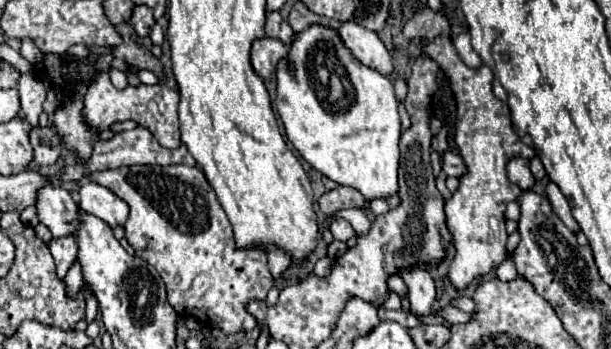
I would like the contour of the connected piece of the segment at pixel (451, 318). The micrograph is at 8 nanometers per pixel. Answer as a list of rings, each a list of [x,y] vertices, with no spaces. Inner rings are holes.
[[[452,305],[441,308],[434,314],[436,316],[443,317],[447,322],[451,324],[462,324],[472,319],[470,313],[463,312]]]

